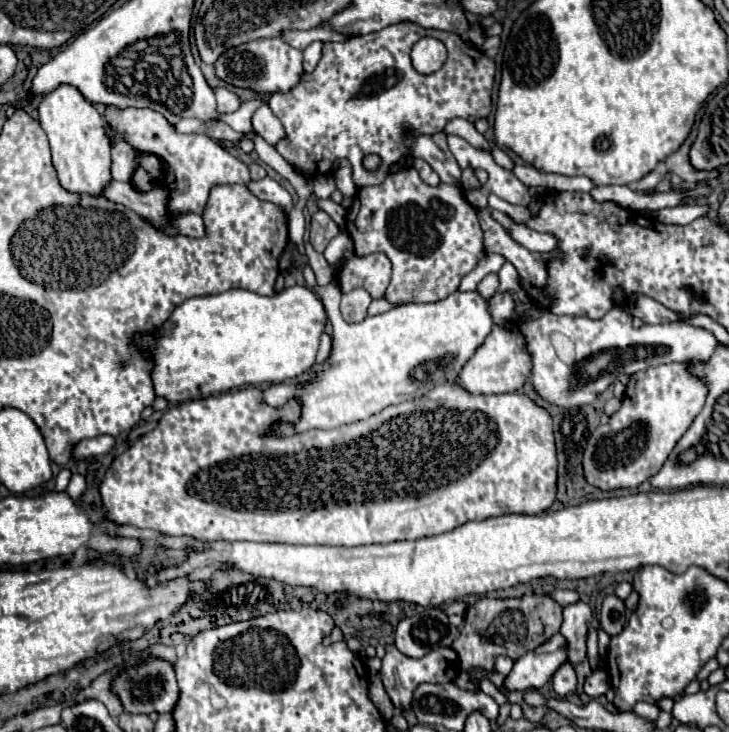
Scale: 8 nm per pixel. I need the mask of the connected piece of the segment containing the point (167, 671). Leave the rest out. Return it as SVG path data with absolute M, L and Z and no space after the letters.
M149 656L141 664L135 664L135 666L123 668L123 670L125 670L123 674L119 672L113 678L111 692L119 698L125 712L129 712L129 714L151 714L151 712L165 714L175 708L179 688L177 688L177 678L175 678L171 662L167 662L163 658Z

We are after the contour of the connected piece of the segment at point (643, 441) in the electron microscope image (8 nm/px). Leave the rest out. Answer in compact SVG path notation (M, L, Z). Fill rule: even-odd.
M661 364L631 376L621 408L609 418L607 424L597 426L587 440L587 446L583 452L583 476L587 484L601 490L637 488L647 478L655 476L665 464L671 450L675 448L677 440L685 434L693 418L701 412L705 398L707 398L707 388L703 386L701 380L697 380L695 376L687 372L685 364Z

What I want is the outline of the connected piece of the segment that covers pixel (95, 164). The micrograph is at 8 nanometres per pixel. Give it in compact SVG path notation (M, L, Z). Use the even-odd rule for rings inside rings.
M61 84L57 86L53 92L49 92L49 96L43 96L39 102L39 124L45 130L49 144L51 144L51 154L53 154L53 166L57 170L59 182L65 190L69 192L77 192L77 194L91 194L91 196L99 196L103 186L111 180L111 156L109 156L109 134L107 134L107 126L105 126L105 118L97 112L97 108L85 100L85 96L81 96L81 92L69 84Z

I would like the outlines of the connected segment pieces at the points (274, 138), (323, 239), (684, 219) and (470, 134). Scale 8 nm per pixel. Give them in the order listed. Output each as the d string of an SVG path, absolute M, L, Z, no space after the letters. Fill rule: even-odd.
M257 108L253 114L253 128L261 134L271 146L275 146L281 138L285 138L285 130L279 118L269 108Z
M319 210L313 214L313 218L311 218L311 244L317 252L323 252L325 246L329 244L329 240L335 238L337 234L339 234L339 228L327 212Z
M679 204L675 208L663 208L657 212L657 220L663 224L689 224L699 216L707 214L705 204Z
M463 118L451 120L451 122L445 126L443 132L446 135L457 134L457 136L465 138L471 146L475 146L475 148L479 148L479 150L485 150L485 152L491 152L491 146L489 146L489 142L485 140L485 136L481 136L481 134L475 130L475 126L473 126L471 122L463 120Z

